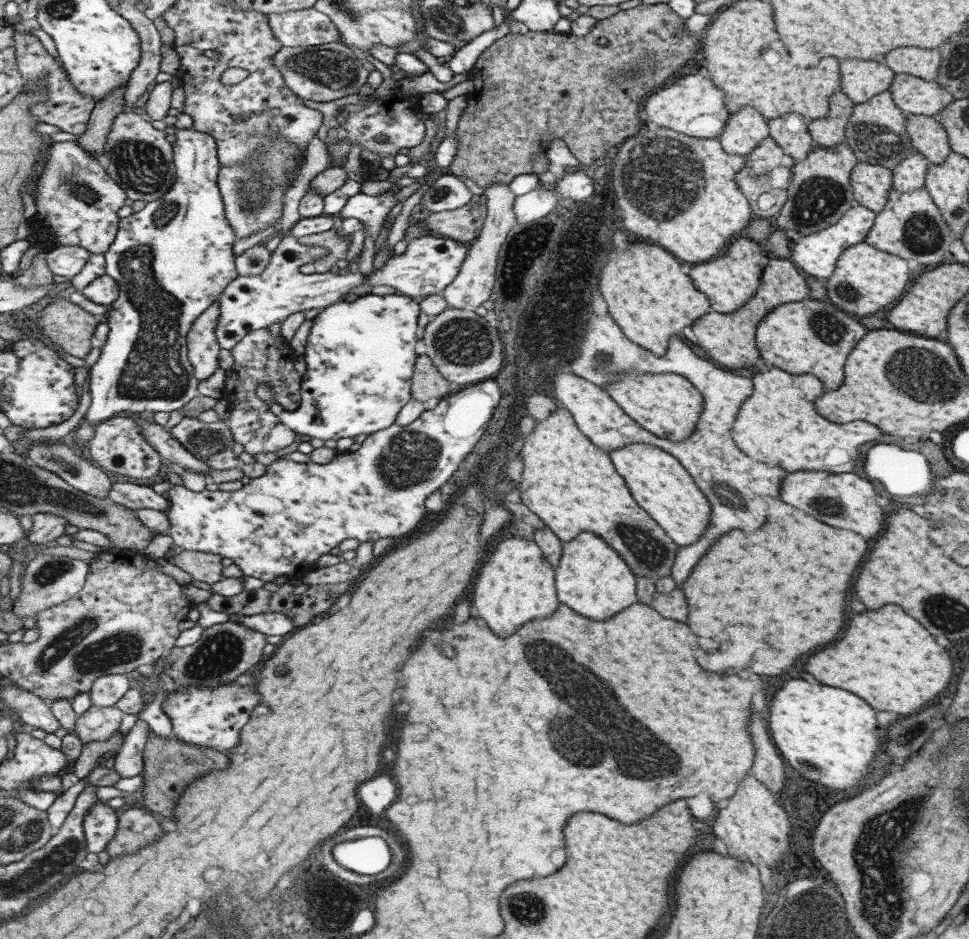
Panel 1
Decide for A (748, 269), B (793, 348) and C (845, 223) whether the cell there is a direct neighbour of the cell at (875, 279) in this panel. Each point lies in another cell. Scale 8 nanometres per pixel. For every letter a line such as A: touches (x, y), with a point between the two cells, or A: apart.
A: apart
B: touches (842, 310)
C: touches (839, 256)

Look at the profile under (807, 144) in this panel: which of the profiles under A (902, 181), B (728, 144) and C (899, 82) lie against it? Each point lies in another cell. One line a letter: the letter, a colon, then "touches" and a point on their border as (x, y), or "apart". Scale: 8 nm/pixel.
A: apart
B: touches (767, 128)
C: apart

